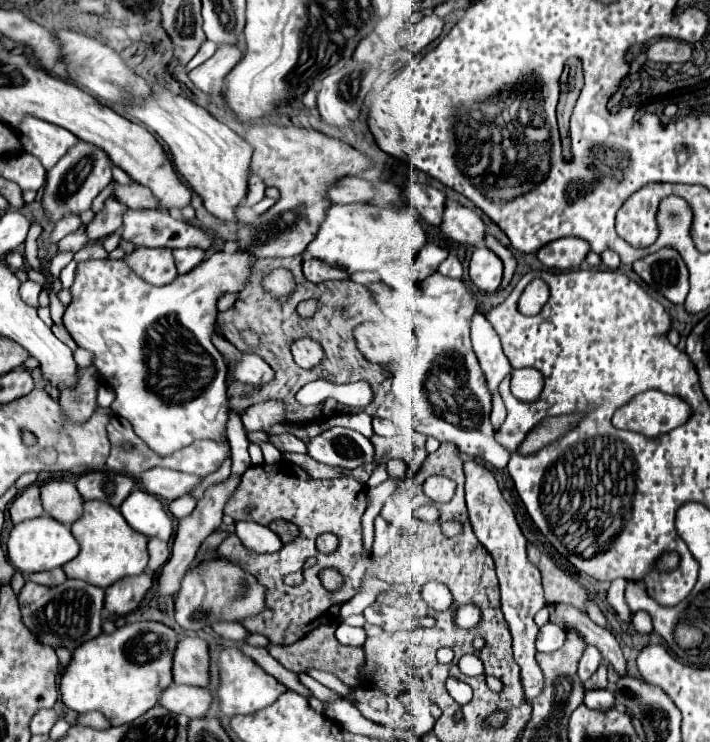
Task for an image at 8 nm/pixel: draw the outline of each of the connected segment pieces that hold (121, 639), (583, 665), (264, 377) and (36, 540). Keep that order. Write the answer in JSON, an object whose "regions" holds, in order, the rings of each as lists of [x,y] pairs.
{"regions":[[[[133,622],[117,628],[113,634],[99,634],[97,638],[81,644],[73,652],[71,664],[65,668],[61,676],[61,698],[67,708],[75,712],[101,712],[111,726],[121,726],[127,722],[133,722],[141,714],[145,714],[149,708],[153,708],[159,702],[159,694],[173,684],[173,650],[179,642],[179,636],[173,628],[161,624],[161,622]]],[[[587,646],[585,654],[581,656],[581,662],[579,662],[579,678],[585,682],[589,680],[597,668],[603,664],[603,658],[601,658],[601,652],[595,648],[595,646]]],[[[243,354],[241,362],[233,364],[233,368],[235,368],[235,378],[239,382],[249,384],[249,386],[257,386],[257,388],[261,388],[263,384],[267,384],[275,378],[273,370],[257,354]]],[[[39,516],[37,520],[25,520],[25,522],[17,524],[11,530],[11,536],[7,540],[9,562],[19,572],[25,572],[25,574],[61,568],[63,564],[73,560],[77,554],[79,554],[79,544],[73,538],[69,526],[63,526],[61,522],[53,520],[51,516]]]]}

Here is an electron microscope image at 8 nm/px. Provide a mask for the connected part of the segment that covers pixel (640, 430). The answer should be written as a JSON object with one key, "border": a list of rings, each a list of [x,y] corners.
{"border":[[[649,390],[619,408],[613,416],[613,426],[653,438],[683,426],[687,422],[685,414],[689,414],[687,402],[661,390]]]}

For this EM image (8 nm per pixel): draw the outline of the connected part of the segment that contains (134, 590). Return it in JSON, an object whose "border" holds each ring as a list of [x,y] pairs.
{"border":[[[139,574],[117,580],[113,586],[109,586],[105,592],[105,608],[113,614],[129,614],[139,608],[145,594],[151,590],[153,578],[151,574]]]}

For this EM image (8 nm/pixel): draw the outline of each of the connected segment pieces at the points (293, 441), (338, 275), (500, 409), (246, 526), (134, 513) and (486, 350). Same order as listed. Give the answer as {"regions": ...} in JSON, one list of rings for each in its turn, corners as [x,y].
{"regions":[[[[291,434],[270,435],[269,442],[275,445],[280,452],[307,454],[305,443]]],[[[307,258],[303,262],[303,274],[309,282],[315,282],[315,284],[327,282],[327,280],[349,280],[349,274],[345,274],[345,270],[329,266],[315,258]]],[[[491,394],[491,424],[493,428],[499,428],[501,422],[505,420],[505,404],[501,394]]],[[[237,522],[235,524],[235,534],[239,536],[239,540],[253,552],[265,554],[265,552],[277,552],[283,544],[277,538],[277,534],[273,534],[267,526],[261,526],[257,522]]],[[[133,490],[133,494],[129,494],[129,498],[121,504],[119,510],[127,524],[133,530],[145,534],[147,538],[155,536],[167,542],[173,534],[173,522],[163,510],[163,504],[159,502],[159,498],[145,490]]],[[[479,312],[473,316],[473,322],[471,322],[471,342],[473,342],[473,350],[479,358],[481,370],[487,376],[489,390],[497,390],[503,376],[511,372],[511,364],[501,350],[501,342],[499,342],[499,336],[495,334],[493,326]]]]}

